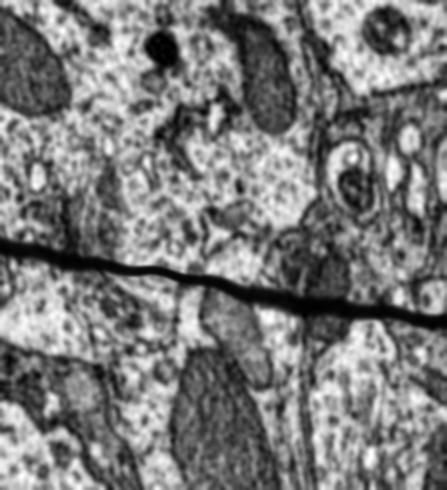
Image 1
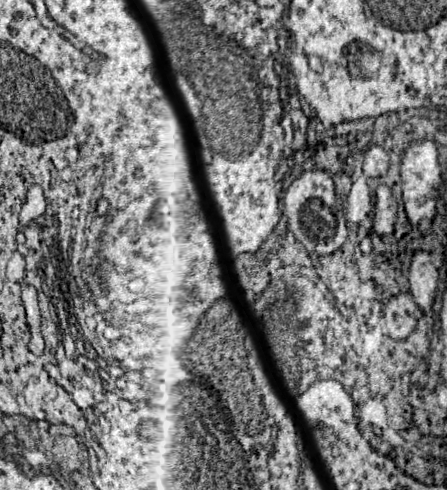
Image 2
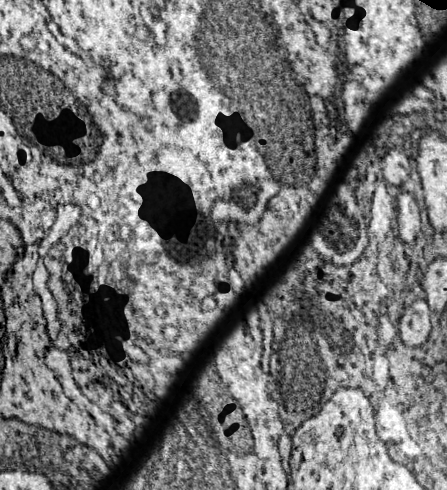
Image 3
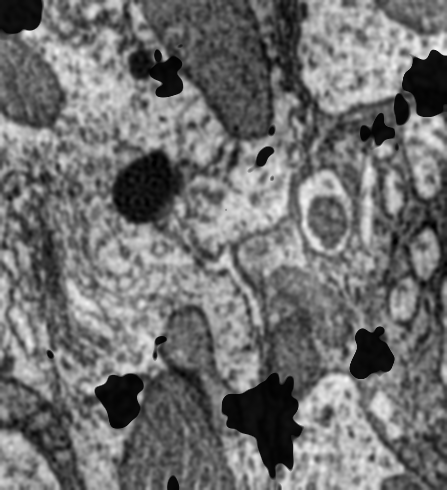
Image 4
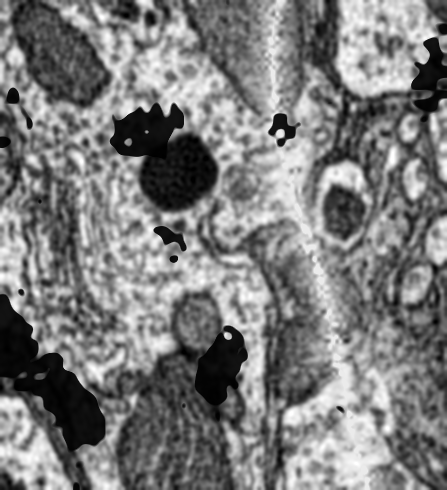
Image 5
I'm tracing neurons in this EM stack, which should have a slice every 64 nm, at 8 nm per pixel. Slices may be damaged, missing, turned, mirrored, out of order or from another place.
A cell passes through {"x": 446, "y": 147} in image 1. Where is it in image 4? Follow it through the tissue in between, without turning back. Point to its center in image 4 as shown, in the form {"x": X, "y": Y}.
{"x": 427, "y": 139}

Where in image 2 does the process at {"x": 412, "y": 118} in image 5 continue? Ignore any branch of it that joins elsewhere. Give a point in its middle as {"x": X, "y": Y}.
{"x": 377, "y": 161}

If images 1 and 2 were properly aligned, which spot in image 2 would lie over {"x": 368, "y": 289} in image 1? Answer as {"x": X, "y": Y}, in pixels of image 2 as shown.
{"x": 330, "y": 309}

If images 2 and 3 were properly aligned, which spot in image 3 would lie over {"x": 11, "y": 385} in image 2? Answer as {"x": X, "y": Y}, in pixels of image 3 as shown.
{"x": 31, "y": 398}

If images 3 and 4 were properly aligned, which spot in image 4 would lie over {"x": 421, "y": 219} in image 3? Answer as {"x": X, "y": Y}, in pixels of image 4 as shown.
{"x": 406, "y": 196}

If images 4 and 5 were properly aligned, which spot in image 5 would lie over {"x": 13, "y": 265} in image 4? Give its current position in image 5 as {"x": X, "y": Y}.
{"x": 32, "y": 235}

